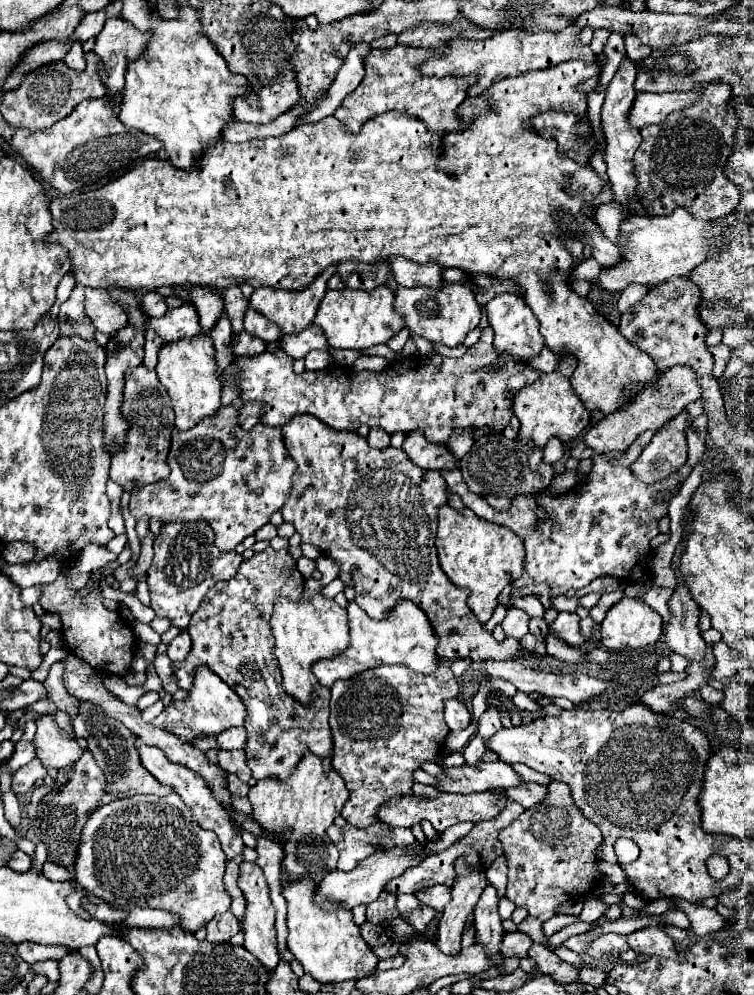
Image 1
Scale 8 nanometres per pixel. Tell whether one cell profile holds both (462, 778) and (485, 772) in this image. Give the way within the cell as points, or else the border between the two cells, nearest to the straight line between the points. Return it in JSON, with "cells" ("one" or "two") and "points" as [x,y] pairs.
{"cells":"one","points":[[467,785]]}

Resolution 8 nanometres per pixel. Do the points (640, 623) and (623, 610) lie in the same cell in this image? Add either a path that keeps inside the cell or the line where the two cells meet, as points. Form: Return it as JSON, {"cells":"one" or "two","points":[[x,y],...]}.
{"cells":"one","points":[[631,619]]}

